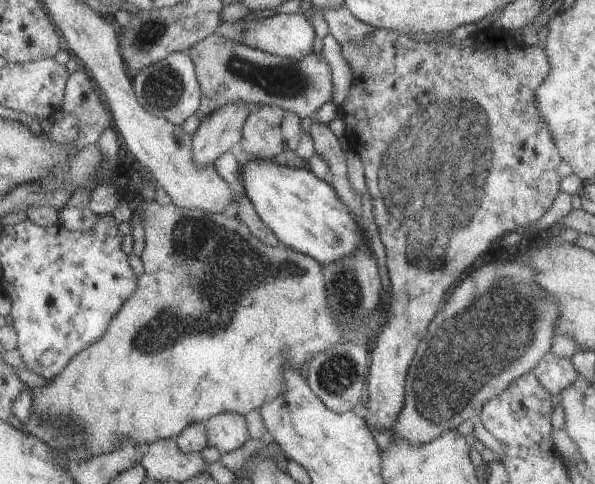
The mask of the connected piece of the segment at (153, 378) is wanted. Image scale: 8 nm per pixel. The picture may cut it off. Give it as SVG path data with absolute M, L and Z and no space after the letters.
M137 197L137 198L136 198L136 203L137 203L137 208L138 208L138 207L139 207L139 206L143 206L143 207L144 207L144 218L143 218L143 227L144 227L144 238L145 238L145 243L144 243L144 250L143 250L143 251L142 251L142 254L141 254L141 255L140 255L140 257L141 257L141 259L142 259L142 261L143 261L143 265L144 265L144 273L143 273L143 274L141 274L141 275L140 275L140 276L139 276L139 277L138 277L138 286L137 286L137 289L136 289L136 292L135 292L135 293L134 293L134 294L133 294L133 295L132 295L132 296L131 296L131 297L130 297L130 298L129 298L129 299L127 299L127 301L126 301L126 302L125 302L125 303L124 303L124 304L123 304L123 307L121 307L121 309L120 309L120 310L119 310L119 311L118 311L118 312L117 312L117 313L116 313L116 314L115 314L115 317L114 317L114 318L113 318L113 319L111 319L111 321L110 321L110 322L109 322L109 325L108 325L108 328L107 328L107 331L106 331L106 332L105 332L105 335L103 335L103 337L102 337L102 338L101 338L101 339L99 339L99 341L98 341L98 342L97 342L97 343L94 343L94 344L93 344L93 345L90 345L90 346L89 346L89 347L88 347L88 348L87 348L87 349L84 349L84 350L81 350L81 351L80 351L80 352L79 352L79 353L77 353L77 355L74 355L74 356L73 356L73 357L72 357L72 358L71 358L71 359L70 359L70 360L69 360L69 361L68 361L68 362L67 362L67 365L66 365L66 366L65 366L65 367L64 367L64 368L63 368L63 371L62 371L62 372L59 372L59 375L56 375L56 376L55 376L55 379L52 379L52 380L49 380L49 381L48 381L48 382L47 382L47 383L46 383L46 384L45 384L45 385L43 385L43 386L39 386L39 387L36 387L36 388L32 388L32 389L28 389L28 390L29 390L29 393L30 393L30 395L31 395L31 397L32 397L32 405L31 405L31 412L30 412L30 418L31 418L31 413L33 413L33 414L34 414L34 415L35 415L35 416L38 416L38 417L39 417L39 418L40 418L40 419L41 419L41 420L49 420L49 419L50 419L50 418L59 418L59 419L60 419L60 420L66 420L66 421L67 421L67 422L68 422L68 423L69 423L69 424L73 424L73 423L75 423L75 424L78 424L78 425L79 425L79 426L80 426L80 427L81 427L81 428L82 428L82 433L83 433L83 434L84 434L84 453L85 453L85 454L86 454L86 455L87 455L87 456L88 456L88 457L89 457L89 458L90 458L90 457L91 457L91 456L98 456L98 455L99 455L99 454L109 454L109 453L110 453L110 452L112 452L112 451L115 451L115 450L116 450L116 448L121 448L121 447L122 447L122 443L123 443L123 442L125 442L125 441L126 441L126 440L132 440L132 441L133 441L133 442L136 442L136 443L137 443L137 444L139 444L139 445L141 445L141 444L143 444L143 443L148 443L148 444L150 444L150 443L153 443L153 442L154 442L154 441L157 441L157 440L166 440L166 439L169 439L169 438L172 438L172 437L175 437L175 436L176 436L176 435L179 435L179 433L181 433L181 431L183 431L183 430L184 430L184 429L185 429L185 428L186 428L186 427L187 427L187 426L188 426L188 425L191 425L191 424L192 424L192 423L202 423L202 424L204 424L204 423L205 423L205 422L206 422L206 421L207 421L207 420L208 420L208 419L211 419L211 418L212 418L212 417L215 417L215 416L216 416L216 415L217 415L217 414L220 414L220 413L223 413L223 412L231 412L231 413L236 413L236 414L237 414L237 415L242 415L242 416L245 416L245 415L247 415L247 413L249 413L249 412L250 412L250 411L253 411L253 409L259 409L259 408L260 408L260 407L261 407L261 406L262 406L262 405L263 405L263 404L264 404L264 403L267 403L267 402L268 402L268 401L271 401L271 400L274 400L274 399L275 399L275 398L276 398L276 397L279 397L279 396L280 396L280 395L281 395L281 394L284 394L284 393L285 393L285 392L286 392L286 391L287 391L287 390L288 390L288 389L287 389L287 384L286 384L286 377L285 377L285 376L284 376L284 374L285 374L285 373L286 373L286 370L287 370L287 365L289 365L289 367L293 367L293 370L299 370L299 371L301 371L301 370L300 370L300 367L303 367L303 364L304 364L304 363L309 363L309 361L311 361L311 360L312 360L312 359L313 359L313 358L314 358L314 357L315 357L315 355L319 355L319 353L321 353L321 351L325 351L325 349L327 349L327 350L330 350L330 349L331 349L331 347L335 347L335 345L337 345L337 346L338 346L338 345L339 345L339 344L346 344L346 343L350 343L350 344L355 344L355 345L359 345L359 346L363 346L363 347L365 347L365 348L367 348L367 349L370 349L370 347L371 347L371 346L372 346L372 345L373 345L373 344L374 344L374 343L375 343L375 341L376 341L376 339L377 339L377 335L379 335L379 331L381 331L381 329L382 329L382 328L383 328L383 327L384 327L384 326L385 326L385 325L386 325L386 323L387 323L387 321L388 321L388 320L389 320L389 319L390 319L390 318L391 318L391 317L392 317L392 313L391 313L391 312L390 312L390 311L389 311L389 310L388 310L388 309L387 309L387 305L389 305L389 298L388 298L388 297L385 297L385 298L382 298L382 297L381 297L381 303L379 303L379 307L377 307L377 308L373 308L373 309L372 309L372 310L371 310L371 311L370 311L370 312L369 312L369 313L368 313L368 314L367 314L367 315L366 315L366 318L365 318L365 319L364 319L364 321L363 321L363 322L359 322L359 323L358 323L358 326L357 326L357 327L355 327L355 328L349 328L349 329L345 329L345 330L343 330L343 337L341 337L341 329L343 329L343 327L345 327L345 325L348 325L348 323L347 323L347 321L345 321L345 319L343 319L343 317L339 317L339 320L338 320L338 319L337 319L337 318L336 318L336 317L333 317L333 315L334 315L334 311L333 311L333 310L332 310L332 309L331 309L331 306L330 306L330 303L329 303L329 302L328 302L328 297L327 297L327 296L326 296L326 283L325 283L325 280L324 280L324 277L323 277L323 274L322 274L322 266L321 266L321 264L320 264L320 263L319 263L319 262L318 262L318 261L317 261L317 260L314 260L314 259L313 259L313 258L312 258L312 257L309 257L309 255L305 255L305 254L304 254L304 253L301 253L301 252L300 252L300 251L297 251L297 250L294 250L294 249L291 249L291 248L290 248L290 247L287 247L287 246L286 246L286 245L285 245L285 244L283 244L283 243L281 243L281 244L279 244L279 245L278 245L278 246L277 246L277 247L276 247L276 248L274 248L274 247L271 247L271 246L268 246L268 245L267 245L267 244L266 244L266 243L263 243L263 242L262 242L262 241L261 241L261 240L258 240L258 239L257 239L257 238L256 238L256 237L255 237L255 236L254 236L254 235L253 235L253 234L252 234L252 233L251 233L251 232L250 232L250 231L249 231L249 228L248 228L248 227L247 227L247 226L246 226L246 225L245 225L245 224L244 224L244 223L243 223L243 222L242 222L242 221L241 221L241 220L239 220L239 219L237 219L237 218L233 218L233 217L225 217L225 216L221 216L221 215L219 215L219 214L214 214L214 213L207 213L207 212L204 212L204 211L203 211L203 210L198 210L198 209L194 209L194 210L188 210L188 209L181 209L181 208L180 208L180 207L177 207L177 206L176 206L176 205L175 205L175 204L173 204L173 203L172 203L172 204L169 204L169 205L167 205L167 206L161 206L161 205L159 205L159 204L157 204L157 202L156 202L156 201L155 201L155 202L151 202L151 203L148 203L148 204L145 204L145 203L144 203L144 202L141 202L141 201L140 201L140 198L139 198L139 197Z

